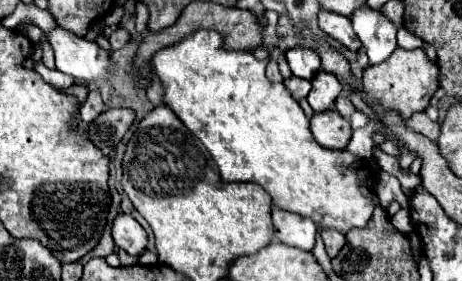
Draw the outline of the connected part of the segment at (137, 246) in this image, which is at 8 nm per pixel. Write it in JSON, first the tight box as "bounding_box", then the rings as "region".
{"bounding_box":[112,215,148,255],"region":[[[118,215],[114,219],[112,237],[116,247],[124,249],[128,255],[140,255],[148,243],[146,231],[132,215]]]}

